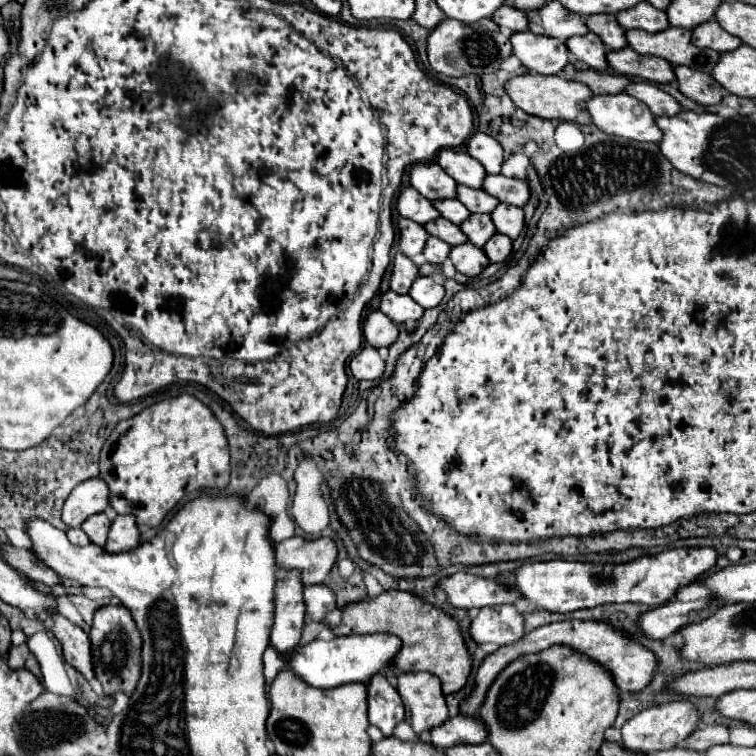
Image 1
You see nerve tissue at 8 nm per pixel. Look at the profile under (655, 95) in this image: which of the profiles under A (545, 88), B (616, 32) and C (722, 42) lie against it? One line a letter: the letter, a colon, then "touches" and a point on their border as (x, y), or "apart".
A: apart
B: apart
C: apart

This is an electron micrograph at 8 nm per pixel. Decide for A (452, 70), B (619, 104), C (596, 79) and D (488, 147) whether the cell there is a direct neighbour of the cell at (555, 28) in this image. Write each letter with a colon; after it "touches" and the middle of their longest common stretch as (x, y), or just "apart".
A: apart
B: apart
C: apart
D: apart

